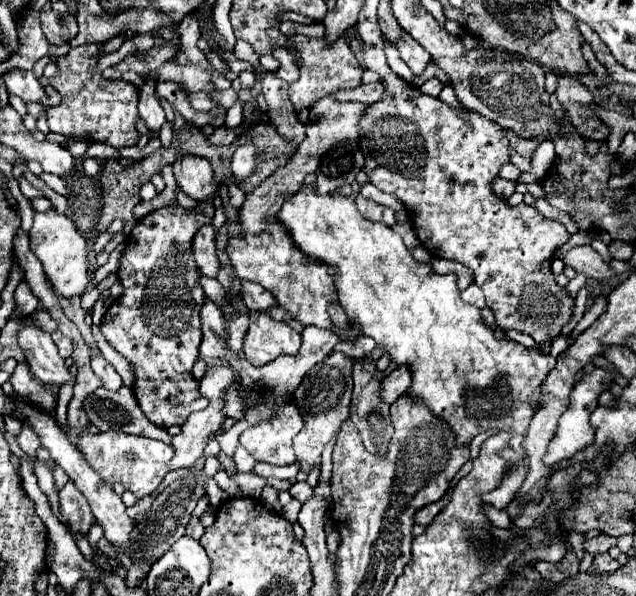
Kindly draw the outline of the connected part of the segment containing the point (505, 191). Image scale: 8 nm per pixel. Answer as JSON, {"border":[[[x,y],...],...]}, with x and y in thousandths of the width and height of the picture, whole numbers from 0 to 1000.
{"border":[[[783,300],[780,310],[777,310],[777,320],[780,320],[786,331],[799,334],[799,331],[811,320],[811,307],[802,307],[802,304],[792,304],[792,300]]]}

